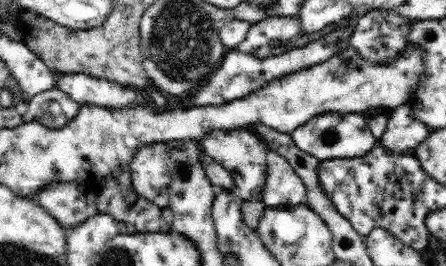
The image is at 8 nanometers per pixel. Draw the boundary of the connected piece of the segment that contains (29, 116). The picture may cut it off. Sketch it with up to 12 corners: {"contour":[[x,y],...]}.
{"contour":[[59,88],[27,101],[24,122],[63,128],[80,104]]}

